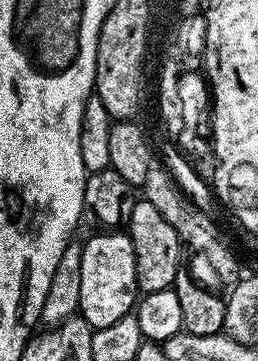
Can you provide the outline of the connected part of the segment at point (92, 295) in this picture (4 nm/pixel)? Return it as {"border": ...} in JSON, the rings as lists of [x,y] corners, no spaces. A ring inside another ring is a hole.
{"border":[[[126,232],[99,233],[103,234],[95,234],[88,242],[82,243],[81,256],[79,314],[91,325],[92,331],[109,328],[109,324],[121,320],[121,316],[132,313],[139,294],[131,237]]]}

